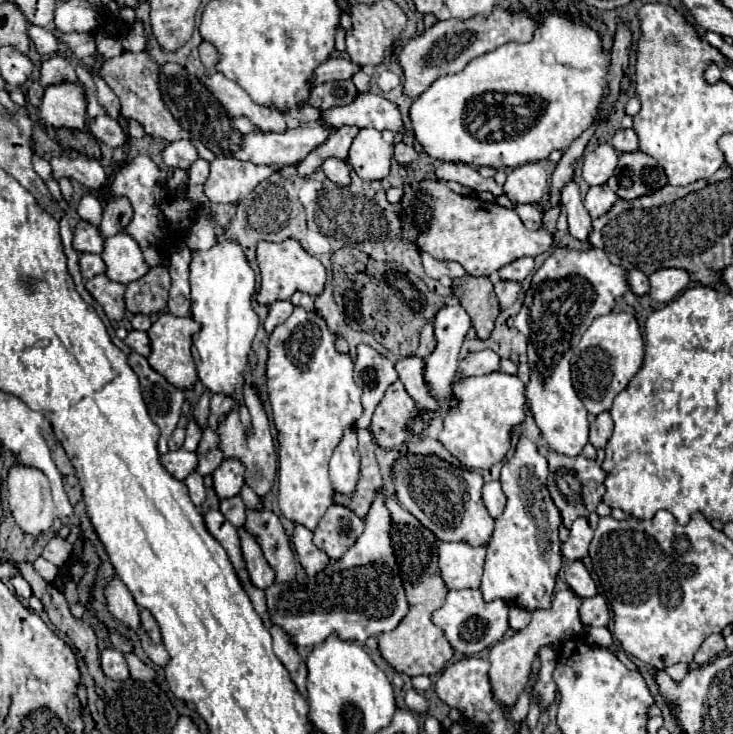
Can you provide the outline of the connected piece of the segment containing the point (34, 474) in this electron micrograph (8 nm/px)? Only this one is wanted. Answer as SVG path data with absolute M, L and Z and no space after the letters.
M14 464L8 470L6 487L10 512L26 534L40 536L46 530L50 530L52 520L54 520L54 504L52 504L52 496L50 496L50 482L48 482L48 478L42 470L30 468L30 466L24 466L24 464Z

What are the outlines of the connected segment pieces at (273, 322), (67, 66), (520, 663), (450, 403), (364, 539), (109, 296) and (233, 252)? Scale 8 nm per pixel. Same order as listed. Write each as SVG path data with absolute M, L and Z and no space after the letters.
M278 300L278 302L272 302L272 304L270 304L270 314L268 314L266 322L264 322L266 332L270 334L276 326L280 326L280 324L292 314L292 310L294 310L294 306L292 306L290 300Z
M54 54L50 56L44 64L42 64L42 70L40 70L42 78L40 78L40 84L46 88L46 86L52 86L52 84L60 84L60 82L74 82L76 78L76 72L74 72L74 62L60 56L60 54Z
M570 588L556 592L556 598L552 602L552 606L548 610L534 610L532 612L532 622L516 632L512 638L504 638L500 642L496 642L490 648L490 682L494 688L494 698L504 704L504 706L514 706L520 692L524 690L528 676L530 676L530 668L534 664L534 660L538 658L538 650L544 644L558 644L564 642L564 638L572 638L582 630L582 622L580 622L580 604L582 598L576 596Z
M408 356L404 360L398 360L396 370L400 374L400 380L402 380L406 392L414 398L414 402L418 404L420 410L448 412L448 410L460 406L460 402L454 394L450 394L446 398L436 398L430 394L430 388L424 380L424 358Z
M376 494L376 502L364 518L364 524L364 534L356 540L356 546L352 546L340 562L330 562L316 578L308 578L302 584L298 580L276 582L266 588L266 606L272 624L280 626L296 648L316 646L324 642L328 634L364 642L366 638L392 632L406 616L408 600L392 554L392 520L388 518L382 494Z
M98 274L96 278L86 282L86 288L96 298L98 304L102 304L106 316L110 320L122 320L126 306L124 306L124 284L112 282L106 274Z
M228 238L216 242L210 250L192 252L188 280L192 288L192 318L202 324L202 330L194 334L192 342L198 378L210 392L232 394L236 402L242 402L248 352L260 324L258 314L252 310L256 272L248 264L244 248Z

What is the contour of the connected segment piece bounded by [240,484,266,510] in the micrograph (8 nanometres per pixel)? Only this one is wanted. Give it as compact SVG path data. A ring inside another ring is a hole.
M244 484L242 486L242 490L240 490L240 496L244 498L244 502L246 502L246 506L250 508L250 510L264 510L264 504L266 504L266 498L262 498L262 496L258 496L248 484Z

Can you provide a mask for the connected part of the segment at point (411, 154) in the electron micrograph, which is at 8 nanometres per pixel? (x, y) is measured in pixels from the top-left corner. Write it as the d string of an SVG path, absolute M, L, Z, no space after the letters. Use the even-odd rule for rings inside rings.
M398 142L398 144L394 146L394 158L396 158L398 164L406 166L406 164L414 162L414 160L418 158L418 154L416 154L416 150L414 150L412 146L406 146L404 142Z

